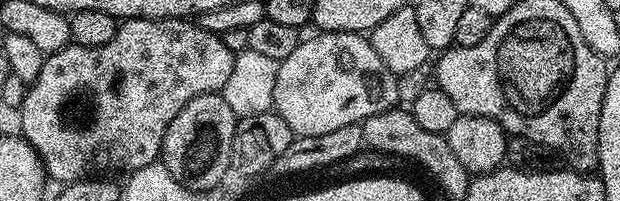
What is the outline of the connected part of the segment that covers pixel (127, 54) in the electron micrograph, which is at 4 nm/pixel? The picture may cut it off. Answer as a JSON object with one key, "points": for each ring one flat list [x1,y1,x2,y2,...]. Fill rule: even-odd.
{"points":[[130,17,121,20,116,27,114,39,102,47,82,47,69,43,65,49,60,49,57,53,49,53,42,63,42,71,38,71,38,79,34,79,28,85,28,93,24,97,24,102,20,105,18,116,20,116,20,129,24,140,29,141,36,153,44,161,44,172,49,178,52,177,59,183,71,183,83,181,93,175,104,175,107,169,128,169,135,171,147,165,157,164,160,157,160,148,170,127,174,123,174,115,203,93,220,93,223,90,226,79,230,79,230,67,234,67,234,55,230,47,226,47,223,36,219,33,206,31,195,20,183,17]]}

